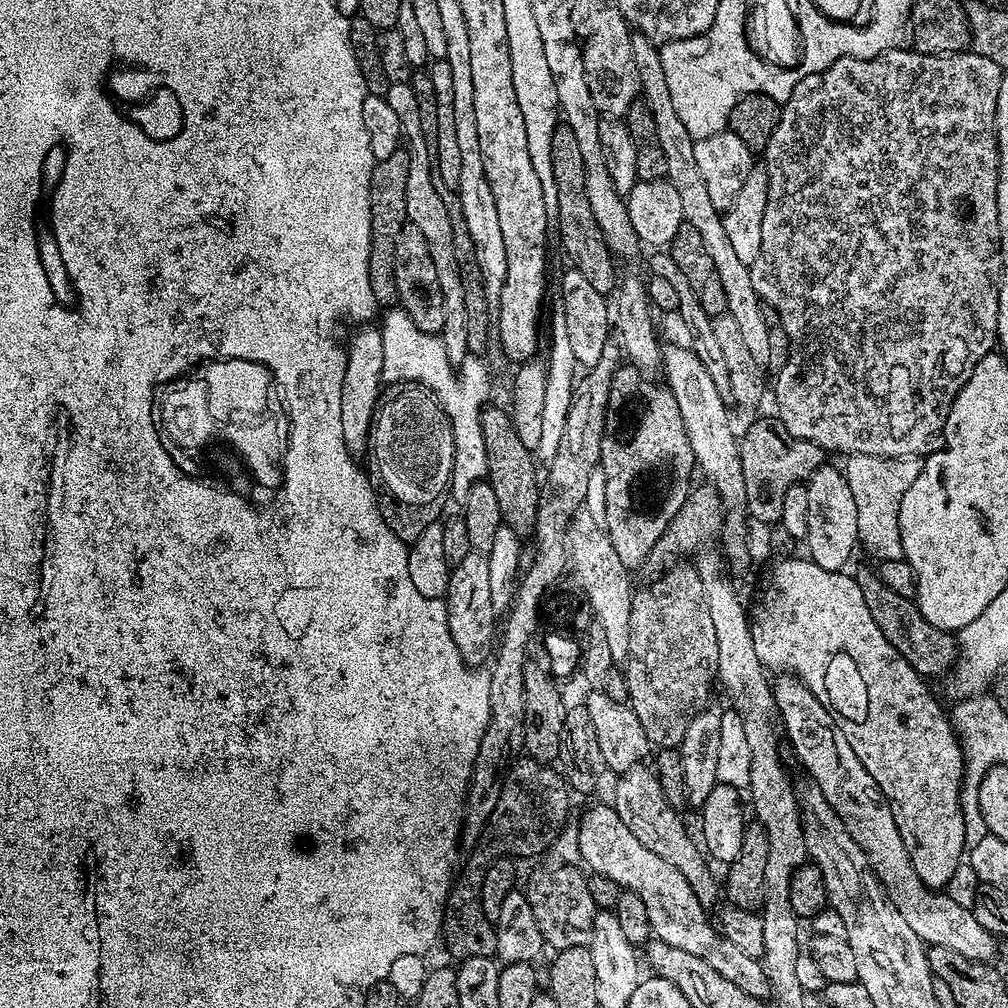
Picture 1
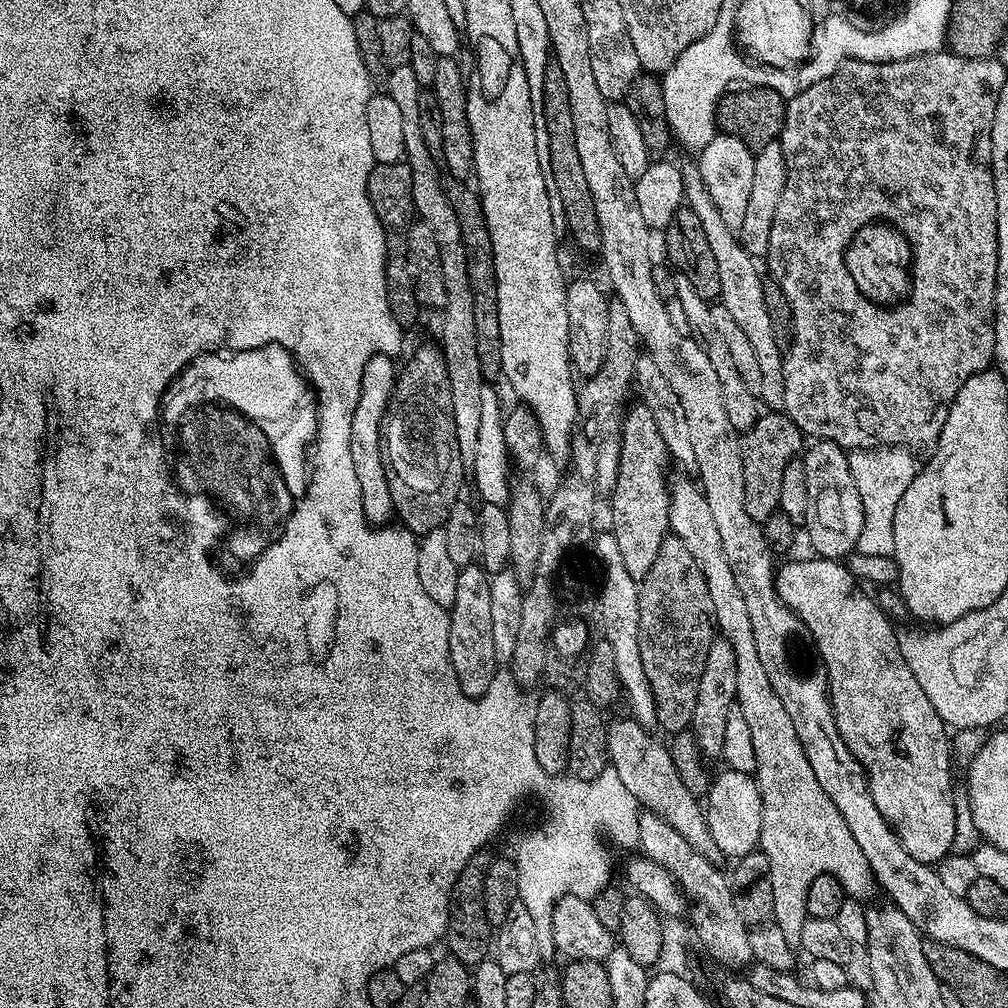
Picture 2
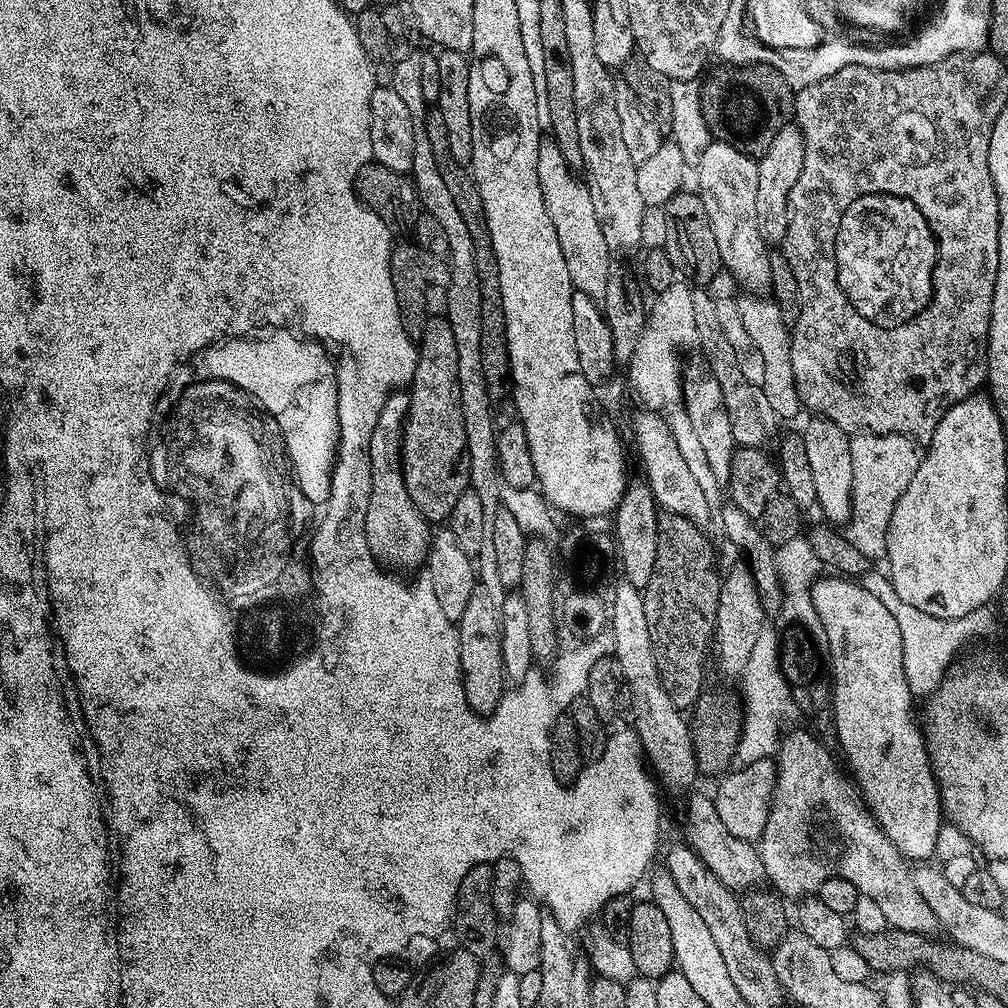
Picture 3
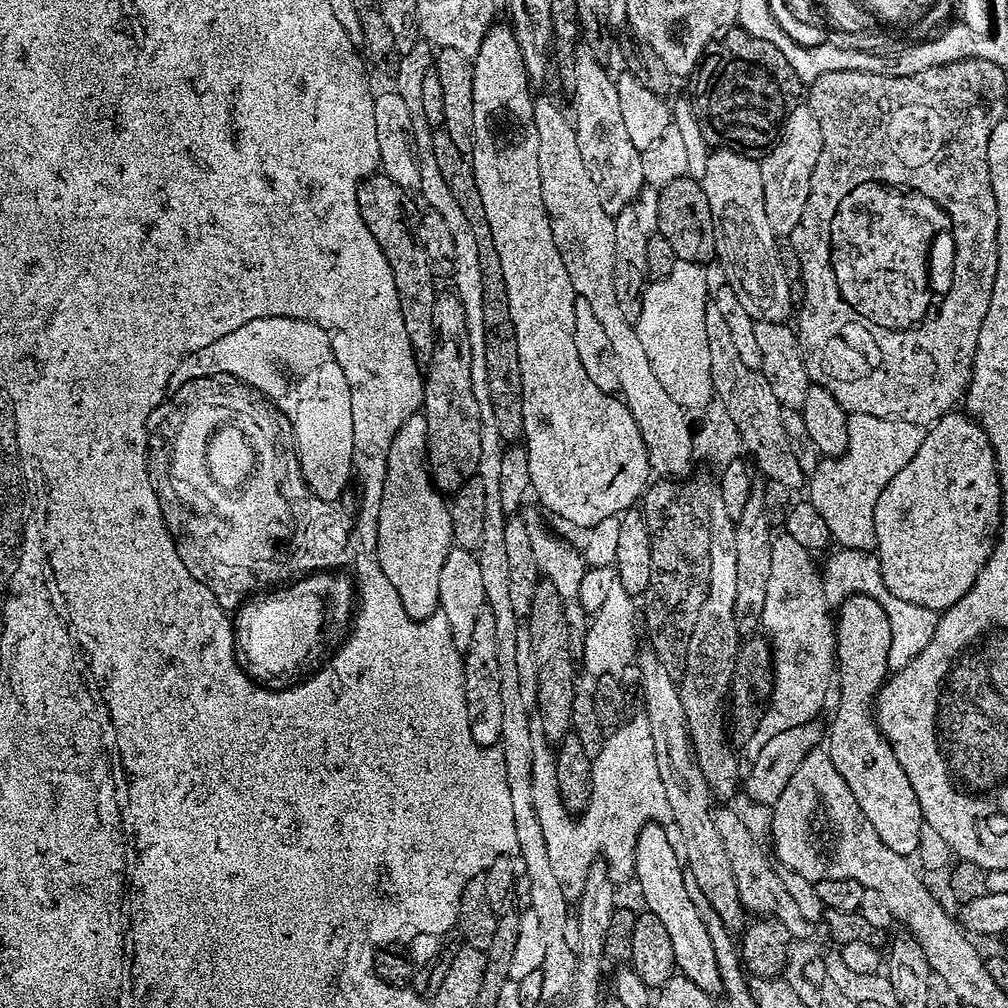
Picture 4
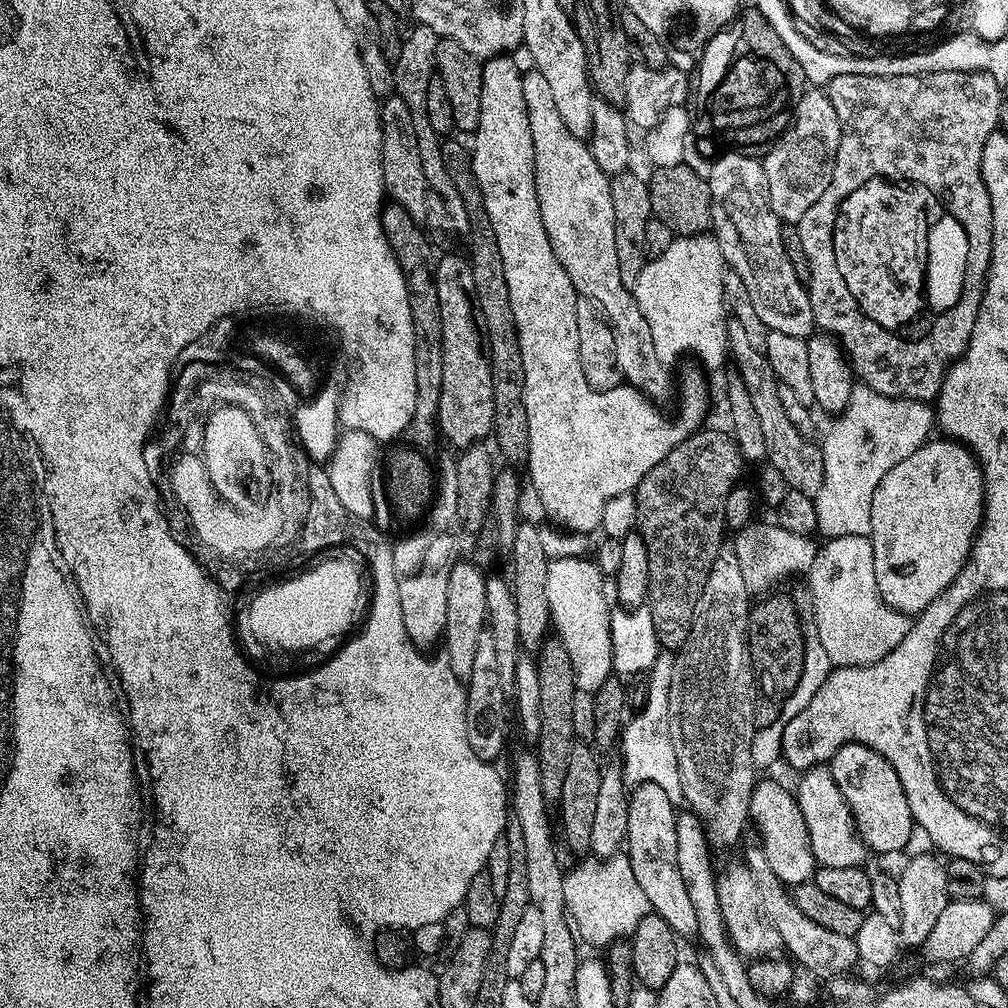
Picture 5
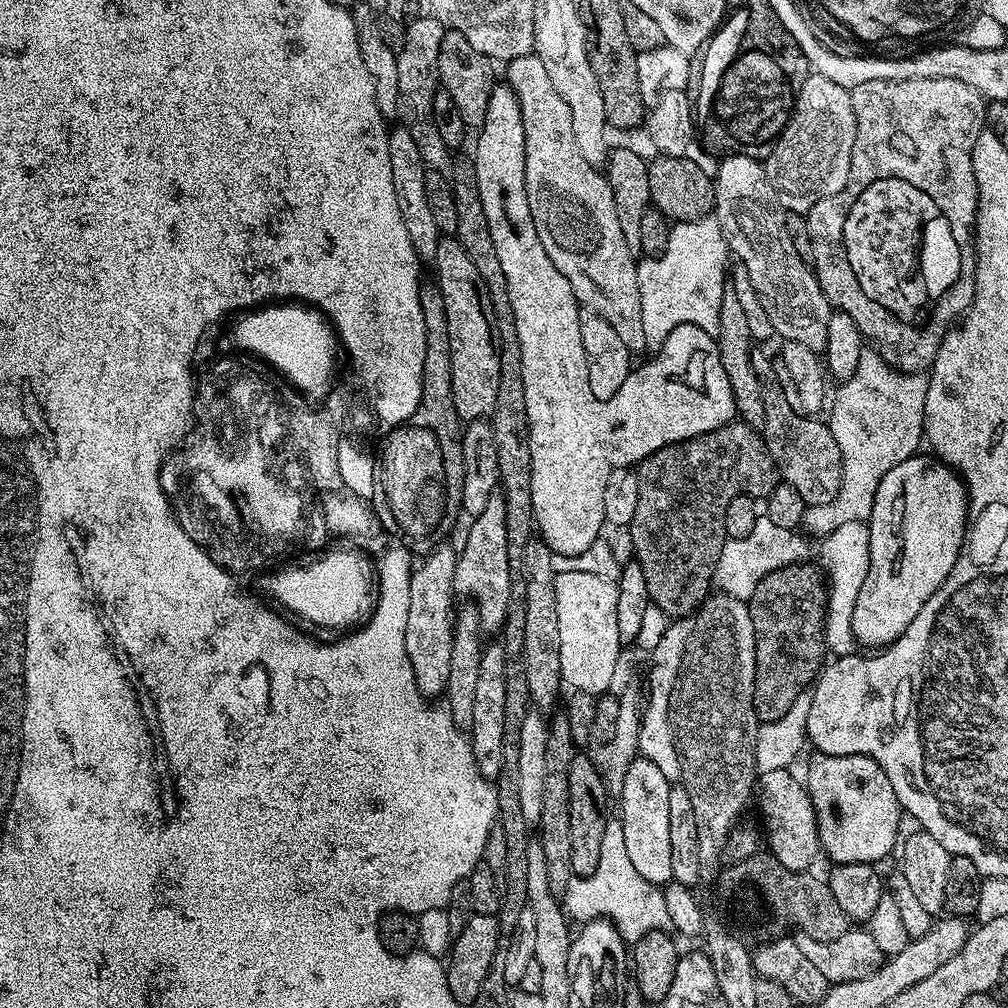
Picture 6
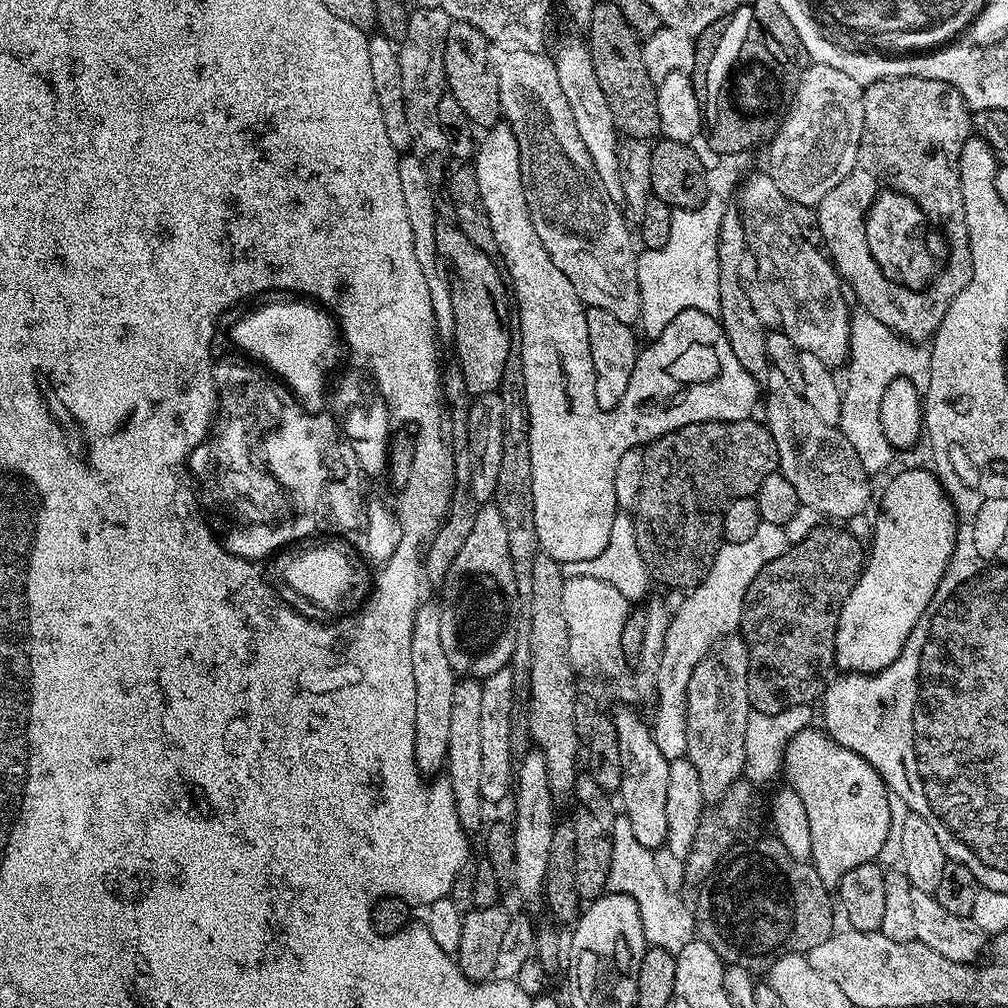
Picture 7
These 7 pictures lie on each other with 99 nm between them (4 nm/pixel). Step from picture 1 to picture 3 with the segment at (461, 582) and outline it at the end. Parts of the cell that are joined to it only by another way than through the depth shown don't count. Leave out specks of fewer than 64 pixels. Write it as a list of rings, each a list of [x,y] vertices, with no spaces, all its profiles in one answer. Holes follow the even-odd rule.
[[[477,586],[466,601],[466,610],[456,624],[460,670],[464,677],[464,693],[470,710],[488,716],[498,706],[506,691],[506,677],[502,666],[502,634],[500,633],[500,605],[485,588]]]

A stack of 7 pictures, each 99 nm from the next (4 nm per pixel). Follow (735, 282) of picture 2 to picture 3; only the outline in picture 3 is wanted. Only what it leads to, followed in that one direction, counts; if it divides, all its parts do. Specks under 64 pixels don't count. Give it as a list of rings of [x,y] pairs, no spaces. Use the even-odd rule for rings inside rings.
[[[740,294],[735,297],[738,314],[742,318],[750,339],[758,345],[758,351],[763,359],[762,387],[774,414],[781,421],[792,420],[799,412],[802,405],[798,398],[798,390],[794,382],[794,366],[790,362],[792,338],[790,326],[784,321],[776,301],[764,294]]]

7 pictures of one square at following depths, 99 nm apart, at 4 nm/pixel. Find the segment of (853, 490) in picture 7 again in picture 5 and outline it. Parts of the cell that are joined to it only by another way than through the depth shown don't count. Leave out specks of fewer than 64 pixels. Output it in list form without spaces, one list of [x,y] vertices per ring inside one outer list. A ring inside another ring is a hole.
[[[735,318],[729,319],[726,327],[728,351],[731,359],[736,359],[735,371],[744,379],[746,390],[750,392],[750,402],[754,402],[754,411],[758,414],[758,423],[762,426],[762,434],[766,438],[767,463],[774,470],[778,470],[778,474],[782,474],[791,491],[816,497],[824,481],[824,463],[820,444],[800,434],[787,420],[786,413],[782,410],[781,399],[778,398],[781,385],[777,381],[774,370],[768,365],[768,359],[764,357],[763,351],[750,346],[750,341],[746,339],[746,330],[742,330],[742,326]]]

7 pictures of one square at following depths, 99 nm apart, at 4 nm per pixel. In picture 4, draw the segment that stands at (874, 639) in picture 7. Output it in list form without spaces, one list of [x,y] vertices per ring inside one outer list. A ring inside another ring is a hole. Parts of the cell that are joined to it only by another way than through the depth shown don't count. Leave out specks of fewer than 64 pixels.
[[[953,410],[925,431],[918,454],[914,454],[914,458],[890,478],[886,490],[878,494],[874,530],[882,580],[895,597],[941,613],[954,606],[954,602],[974,586],[1000,531],[1000,475],[992,443],[979,420]]]

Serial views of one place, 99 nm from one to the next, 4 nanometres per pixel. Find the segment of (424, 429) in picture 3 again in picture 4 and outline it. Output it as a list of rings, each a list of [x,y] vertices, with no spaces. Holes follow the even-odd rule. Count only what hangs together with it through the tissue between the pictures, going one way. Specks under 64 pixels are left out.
[[[437,291],[434,302],[434,330],[436,341],[432,351],[432,360],[423,373],[424,403],[422,411],[428,427],[428,462],[441,493],[453,494],[464,482],[476,476],[478,458],[482,454],[482,438],[480,437],[480,415],[478,414],[478,398],[474,398],[474,386],[470,380],[470,342],[466,334],[466,314],[462,310],[462,302],[455,291]]]

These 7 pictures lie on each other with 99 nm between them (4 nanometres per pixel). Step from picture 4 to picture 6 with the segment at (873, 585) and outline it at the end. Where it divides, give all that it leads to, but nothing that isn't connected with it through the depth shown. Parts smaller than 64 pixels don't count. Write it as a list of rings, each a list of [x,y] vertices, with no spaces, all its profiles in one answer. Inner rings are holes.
[[[865,521],[846,522],[823,537],[819,565],[826,579],[824,643],[827,651],[837,656],[851,655],[856,648],[853,638],[854,602],[857,601],[862,583],[869,573],[869,528]]]

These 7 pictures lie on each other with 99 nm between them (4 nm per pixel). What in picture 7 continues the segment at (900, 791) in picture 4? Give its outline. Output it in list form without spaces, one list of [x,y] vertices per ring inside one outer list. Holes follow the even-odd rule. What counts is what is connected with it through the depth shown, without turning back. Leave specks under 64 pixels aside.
[[[816,726],[803,728],[790,742],[784,751],[782,776],[787,787],[793,788],[806,806],[806,818],[810,822],[810,846],[812,855],[810,863],[818,870],[818,878],[830,890],[840,885],[842,874],[854,870],[854,866],[873,863],[886,840],[891,826],[890,800],[888,785],[880,777],[880,769],[870,766],[866,758],[854,754],[854,750],[843,748],[838,742],[828,737],[828,733]]]

